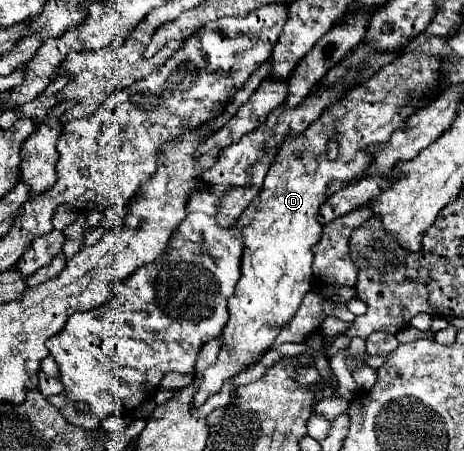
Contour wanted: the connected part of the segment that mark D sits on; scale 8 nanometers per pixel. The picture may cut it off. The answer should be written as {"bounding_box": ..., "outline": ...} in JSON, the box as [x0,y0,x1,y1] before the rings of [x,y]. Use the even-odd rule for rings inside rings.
{"bounding_box":[193,51,441,407],"outline":[[[407,51],[395,63],[389,63],[363,81],[361,87],[353,87],[341,101],[329,105],[303,135],[289,137],[283,143],[281,153],[271,163],[261,193],[237,219],[245,237],[241,279],[227,303],[229,321],[223,327],[223,347],[217,363],[205,369],[203,381],[193,399],[195,407],[203,405],[209,395],[217,393],[225,379],[235,377],[263,355],[273,345],[281,327],[291,321],[303,295],[313,287],[311,247],[319,243],[323,233],[319,209],[329,197],[329,185],[333,181],[351,183],[371,167],[373,153],[369,153],[367,147],[385,145],[395,131],[407,129],[407,119],[401,117],[401,109],[407,103],[425,99],[427,89],[441,81],[441,67],[441,53],[427,55]],[[333,137],[339,145],[337,159],[327,157],[327,145]]]}

